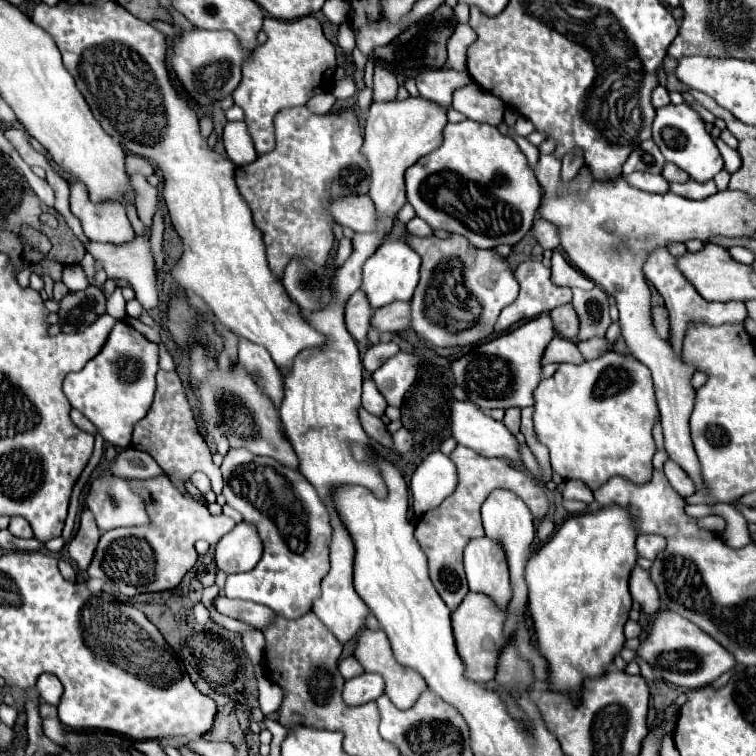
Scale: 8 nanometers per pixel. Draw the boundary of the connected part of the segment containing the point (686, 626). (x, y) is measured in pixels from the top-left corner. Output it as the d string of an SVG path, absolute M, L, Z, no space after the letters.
M659 611L657 617L651 621L651 625L653 625L653 631L641 643L637 653L651 667L657 667L657 673L665 681L677 687L697 689L697 687L711 685L715 679L719 679L723 673L731 671L737 665L735 657L723 645L719 645L713 637L701 631L695 623L677 615L675 611Z

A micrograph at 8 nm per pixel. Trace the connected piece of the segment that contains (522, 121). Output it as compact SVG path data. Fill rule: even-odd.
M519 117L519 119L517 119L517 123L515 123L515 127L513 127L513 131L515 131L515 135L527 137L529 133L533 133L533 131L535 131L535 127L533 127L533 123L531 123L529 119Z

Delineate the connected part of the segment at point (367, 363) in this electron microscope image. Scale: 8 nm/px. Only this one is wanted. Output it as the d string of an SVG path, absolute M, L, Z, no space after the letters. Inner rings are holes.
M377 343L377 345L371 345L365 355L363 355L363 367L365 371L373 373L377 371L389 357L397 355L399 353L399 345L397 343Z

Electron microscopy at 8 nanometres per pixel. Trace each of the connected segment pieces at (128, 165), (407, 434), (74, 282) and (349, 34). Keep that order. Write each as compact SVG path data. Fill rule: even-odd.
M127 155L125 157L125 169L127 169L127 175L135 175L135 173L141 173L145 177L149 177L155 169L149 161L145 161L143 157L137 157L137 155Z
M401 427L397 433L393 433L393 443L395 443L395 449L402 454L413 452L415 449L413 433L405 427Z
M67 265L65 271L63 271L63 283L71 289L71 291L77 291L77 289L85 289L89 285L89 281L85 279L83 275L83 269L79 265Z
M345 21L343 25L339 25L339 33L337 33L337 41L343 53L351 53L355 49L355 37L353 37L353 27L349 25L349 21Z

